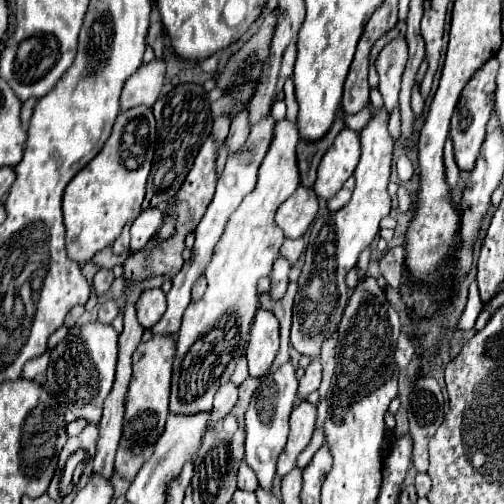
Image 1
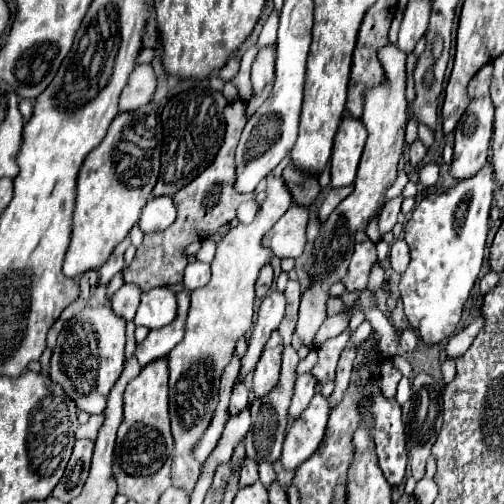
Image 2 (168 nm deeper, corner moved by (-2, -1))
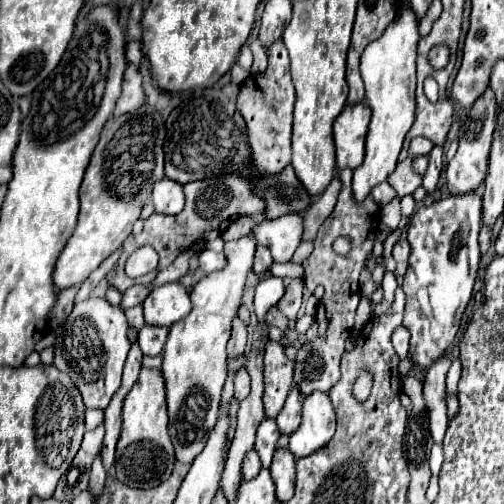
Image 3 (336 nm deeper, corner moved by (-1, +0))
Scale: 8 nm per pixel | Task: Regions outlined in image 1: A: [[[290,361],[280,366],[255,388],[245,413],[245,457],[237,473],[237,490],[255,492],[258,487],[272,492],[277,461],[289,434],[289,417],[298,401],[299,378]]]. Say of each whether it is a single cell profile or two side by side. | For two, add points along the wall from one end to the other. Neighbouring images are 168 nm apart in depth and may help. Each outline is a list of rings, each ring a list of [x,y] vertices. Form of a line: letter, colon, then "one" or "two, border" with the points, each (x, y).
A: two, border (243, 462), (252, 469), (258, 486)

